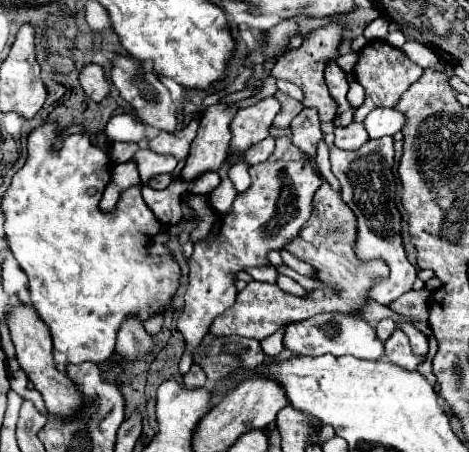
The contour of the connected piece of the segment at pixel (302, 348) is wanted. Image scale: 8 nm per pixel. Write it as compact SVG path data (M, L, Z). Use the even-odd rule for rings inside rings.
M318 314L294 324L286 326L284 332L284 348L300 354L300 356L322 356L322 354L334 354L334 356L356 356L356 358L364 358L364 360L378 360L384 352L384 344L378 340L376 332L372 330L372 326L358 318L358 316L340 316L340 314Z

